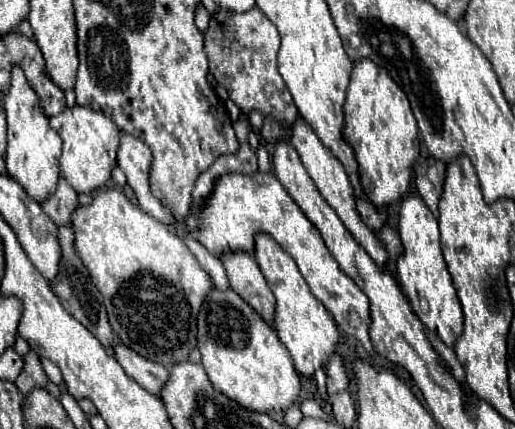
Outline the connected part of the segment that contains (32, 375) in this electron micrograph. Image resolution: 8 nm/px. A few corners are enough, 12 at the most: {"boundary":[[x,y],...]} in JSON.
{"boundary":[[34,351],[24,357],[24,369],[16,379],[18,389],[28,395],[46,387],[48,377]]}

